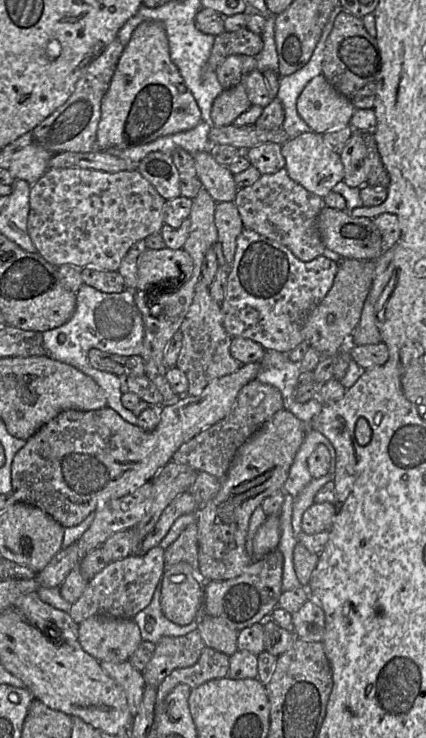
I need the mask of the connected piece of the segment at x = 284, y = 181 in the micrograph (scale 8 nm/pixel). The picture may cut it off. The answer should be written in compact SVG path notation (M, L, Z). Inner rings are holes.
M285 168L276 173L262 174L251 186L238 189L234 203L239 211L245 229L253 230L268 239L279 242L291 250L297 258L305 262L324 255L326 247L317 229L317 217L325 205L324 199L309 192L303 186L293 181Z

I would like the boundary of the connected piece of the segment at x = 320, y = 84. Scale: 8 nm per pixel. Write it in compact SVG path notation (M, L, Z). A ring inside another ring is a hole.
M323 75L311 79L297 99L297 112L318 134L349 125L355 107Z

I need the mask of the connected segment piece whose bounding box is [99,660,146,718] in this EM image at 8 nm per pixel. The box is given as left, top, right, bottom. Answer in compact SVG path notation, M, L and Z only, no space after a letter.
M129 661L124 662L99 662L101 669L112 678L124 691L128 709L134 718L140 709L146 686L142 672L135 669Z

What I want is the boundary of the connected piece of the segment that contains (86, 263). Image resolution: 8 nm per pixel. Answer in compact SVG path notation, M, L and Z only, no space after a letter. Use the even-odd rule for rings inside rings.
M50 168L30 188L28 234L37 252L50 264L117 271L136 242L161 231L166 200L137 169L108 173L81 168Z

